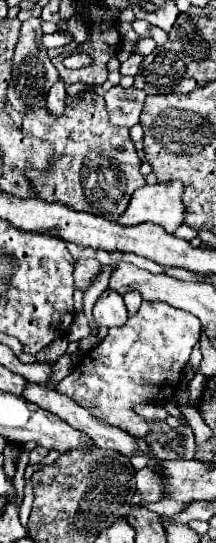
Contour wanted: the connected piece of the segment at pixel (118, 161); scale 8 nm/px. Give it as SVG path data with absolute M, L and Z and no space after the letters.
M92 89L68 95L64 115L52 115L48 107L28 111L24 115L22 131L40 141L50 141L56 149L52 171L46 177L28 169L36 195L48 203L56 201L74 211L86 211L116 221L126 211L132 193L146 185L144 175L140 173L142 161L136 155L128 129L110 125L104 97L96 95Z

